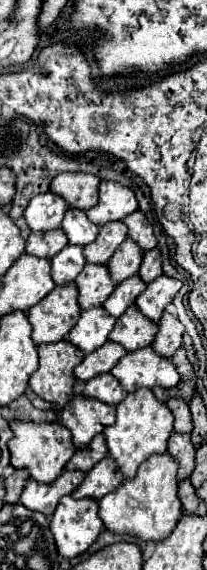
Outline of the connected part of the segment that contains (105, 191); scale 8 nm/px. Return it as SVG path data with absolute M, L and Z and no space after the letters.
M102 179L100 181L100 201L96 207L90 207L90 211L86 211L86 215L92 223L96 223L100 227L108 221L124 219L126 215L130 215L136 209L138 209L138 201L130 187L126 187L118 181Z

